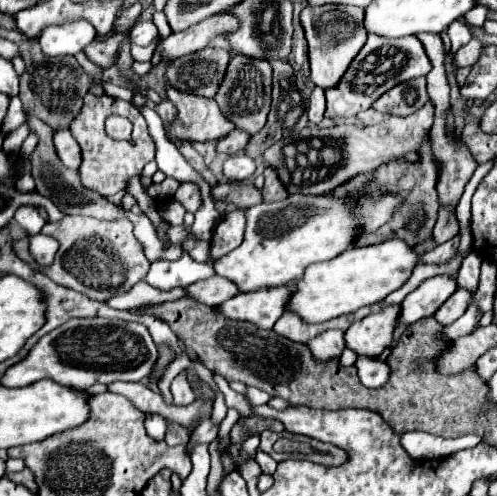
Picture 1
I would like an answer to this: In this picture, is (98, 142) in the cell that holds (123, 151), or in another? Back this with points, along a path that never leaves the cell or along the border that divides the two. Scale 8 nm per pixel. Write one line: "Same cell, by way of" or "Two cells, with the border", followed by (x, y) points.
Same cell, by way of (107, 144)

